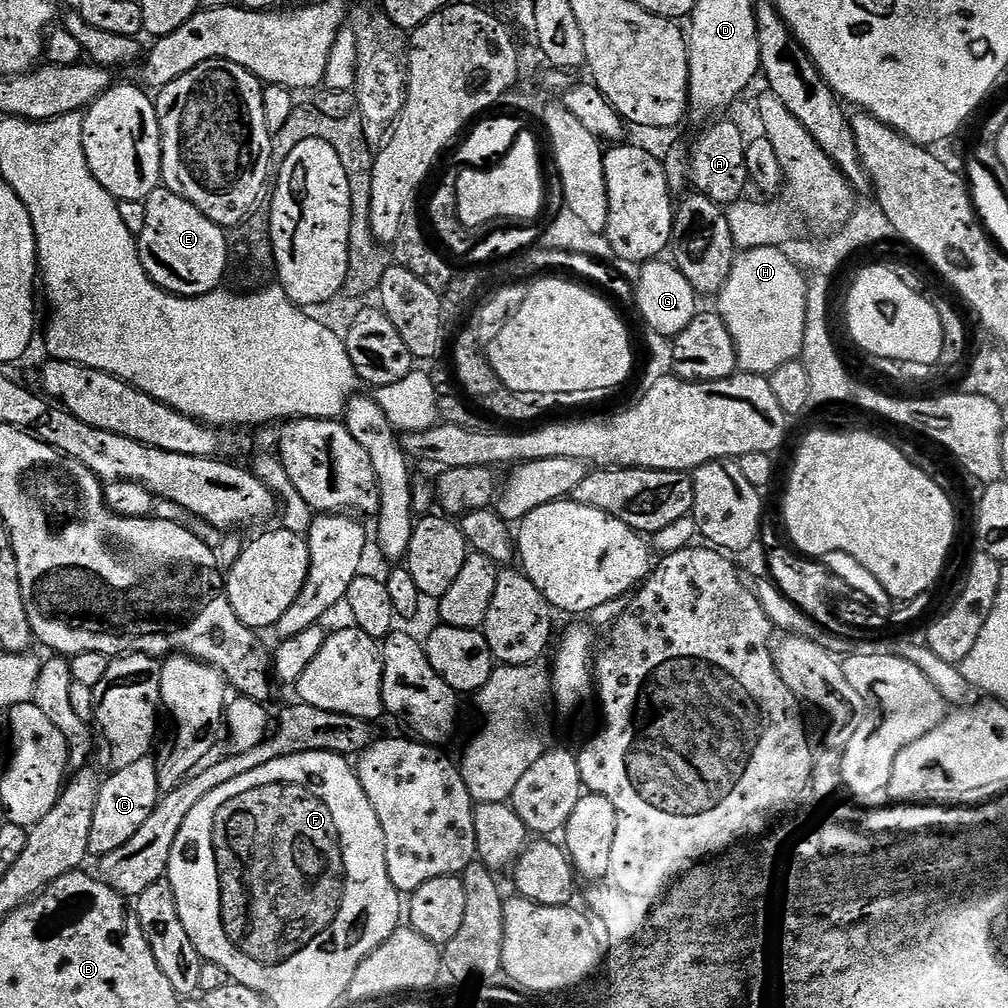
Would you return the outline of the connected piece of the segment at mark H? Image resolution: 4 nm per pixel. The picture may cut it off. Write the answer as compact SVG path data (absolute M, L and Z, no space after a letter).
M777 245L747 248L735 253L730 274L716 296L716 312L733 338L737 367L743 373L768 376L778 366L801 357L806 290L803 272L782 255Z

